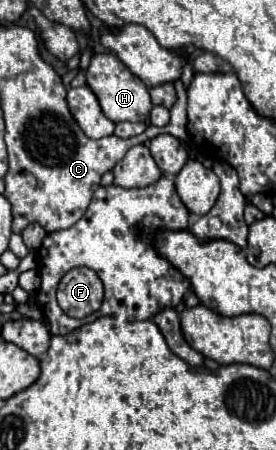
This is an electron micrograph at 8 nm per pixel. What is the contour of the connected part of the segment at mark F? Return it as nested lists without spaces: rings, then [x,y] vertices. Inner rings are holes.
[[[74,268],[60,280],[60,308],[70,316],[86,318],[102,306],[102,298],[102,282],[90,268]]]

